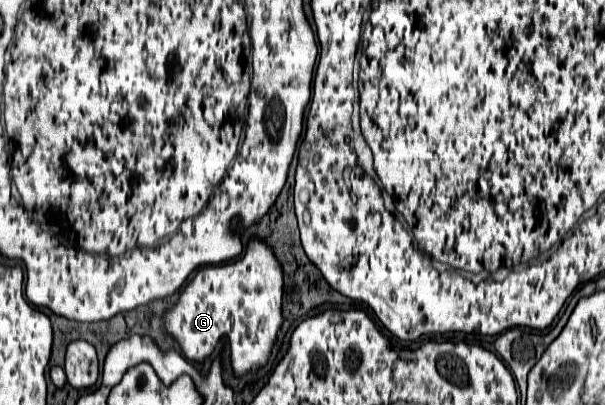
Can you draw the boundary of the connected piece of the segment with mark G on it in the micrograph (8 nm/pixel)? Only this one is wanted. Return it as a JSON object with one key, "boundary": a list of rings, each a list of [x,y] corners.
{"boundary":[[[252,241],[242,259],[228,265],[204,267],[185,286],[178,305],[164,319],[164,329],[176,337],[188,359],[202,361],[216,345],[226,341],[234,373],[242,375],[266,363],[282,325],[282,267],[264,243]]]}

